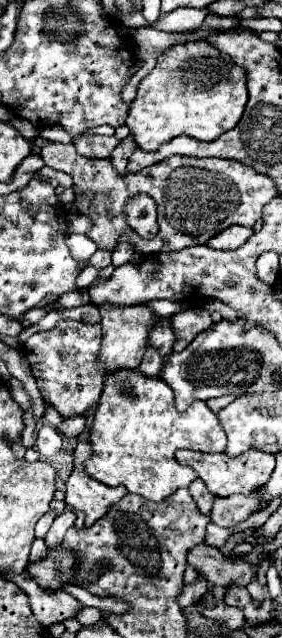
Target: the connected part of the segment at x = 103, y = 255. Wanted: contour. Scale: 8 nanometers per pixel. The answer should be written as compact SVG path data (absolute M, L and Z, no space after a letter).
M99 250L89 258L89 266L95 266L95 268L105 268L109 264L111 264L111 252L107 250Z

